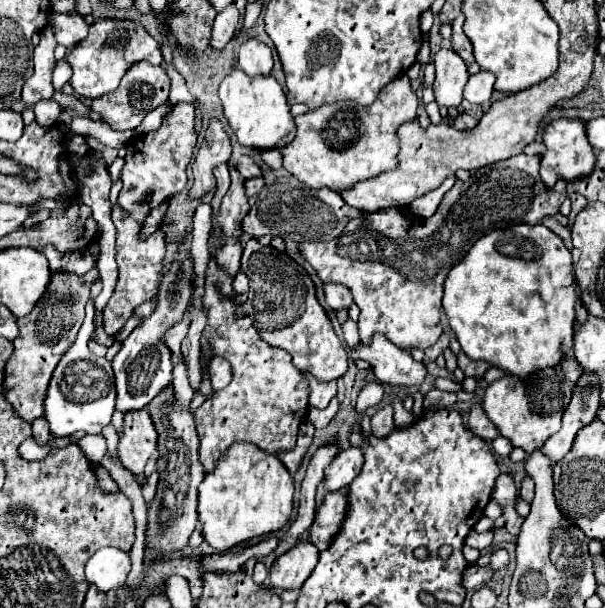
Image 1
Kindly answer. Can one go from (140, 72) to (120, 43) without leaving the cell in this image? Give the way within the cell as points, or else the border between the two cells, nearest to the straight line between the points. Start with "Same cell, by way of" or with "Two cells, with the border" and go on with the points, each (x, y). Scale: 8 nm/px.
Two cells, with the border (93, 99), (116, 91), (128, 68), (136, 62), (163, 65)

